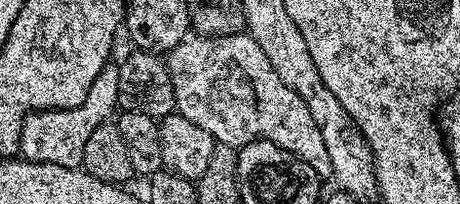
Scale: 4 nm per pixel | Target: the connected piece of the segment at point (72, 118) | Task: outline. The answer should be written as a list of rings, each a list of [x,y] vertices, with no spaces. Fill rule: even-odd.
[[[109,62],[102,74],[98,74],[98,78],[94,80],[94,86],[90,86],[90,94],[86,94],[86,102],[82,102],[82,106],[46,108],[28,113],[20,135],[20,152],[23,159],[32,160],[36,164],[81,167],[90,134],[94,134],[98,126],[109,123],[117,115],[116,103],[121,103],[121,100],[120,70],[115,63]]]

